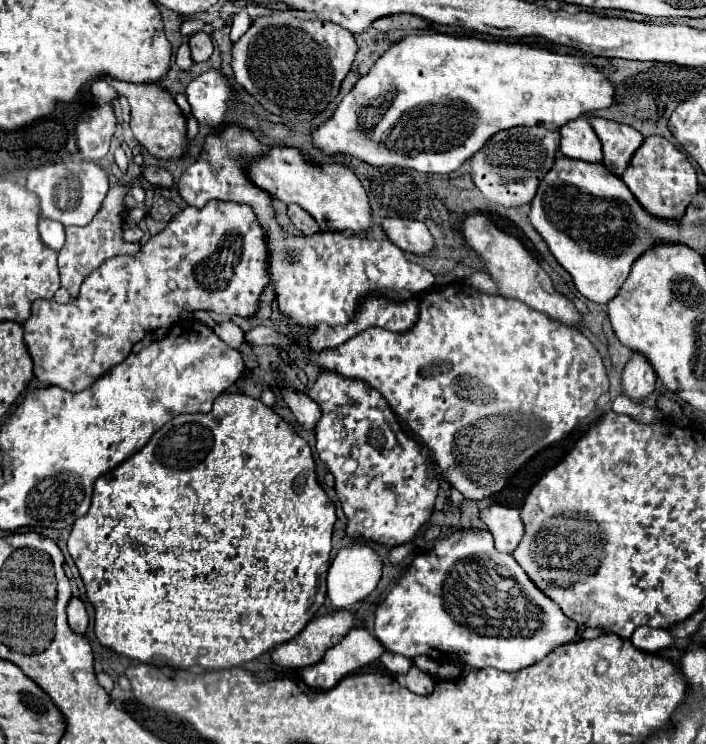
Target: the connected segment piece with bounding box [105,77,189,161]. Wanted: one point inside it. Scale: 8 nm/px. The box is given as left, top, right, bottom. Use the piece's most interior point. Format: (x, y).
(158, 124)

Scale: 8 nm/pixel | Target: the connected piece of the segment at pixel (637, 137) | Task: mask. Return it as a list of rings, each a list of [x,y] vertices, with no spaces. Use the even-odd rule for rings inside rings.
[[[589,117],[589,123],[603,143],[603,165],[613,171],[613,175],[621,177],[629,167],[633,153],[641,147],[643,135],[633,127],[601,117]]]

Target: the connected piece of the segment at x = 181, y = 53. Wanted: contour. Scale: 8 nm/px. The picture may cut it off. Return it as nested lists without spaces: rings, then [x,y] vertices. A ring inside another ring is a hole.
[[[181,43],[181,45],[179,45],[177,55],[175,55],[175,63],[177,63],[181,69],[189,69],[189,67],[193,65],[193,59],[191,59],[189,45],[187,45],[187,43]]]

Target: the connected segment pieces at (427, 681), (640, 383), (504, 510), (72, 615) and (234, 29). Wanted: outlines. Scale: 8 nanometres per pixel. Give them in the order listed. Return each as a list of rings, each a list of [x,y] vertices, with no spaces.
[[[413,667],[409,673],[407,673],[407,689],[417,693],[417,695],[429,695],[435,687],[435,679],[429,675],[429,673],[423,673],[421,669]]]
[[[633,353],[623,371],[623,395],[635,403],[641,403],[655,391],[655,381],[657,375],[653,373],[651,363],[643,355],[637,357],[637,353]]]
[[[489,505],[479,511],[479,519],[491,531],[497,551],[511,553],[517,547],[523,535],[523,523],[517,509],[503,505]]]
[[[73,597],[67,605],[67,619],[69,619],[69,627],[75,633],[83,633],[87,629],[87,611],[85,605],[79,597]]]
[[[247,10],[237,11],[232,18],[230,39],[234,43],[247,31],[251,25],[251,19]]]

